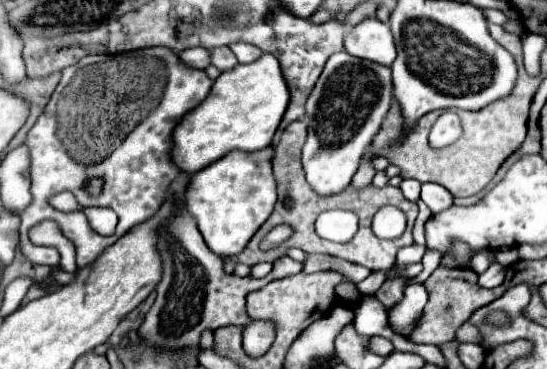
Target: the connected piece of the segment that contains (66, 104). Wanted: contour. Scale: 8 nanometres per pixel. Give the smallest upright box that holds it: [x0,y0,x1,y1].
[20,46,212,268]

